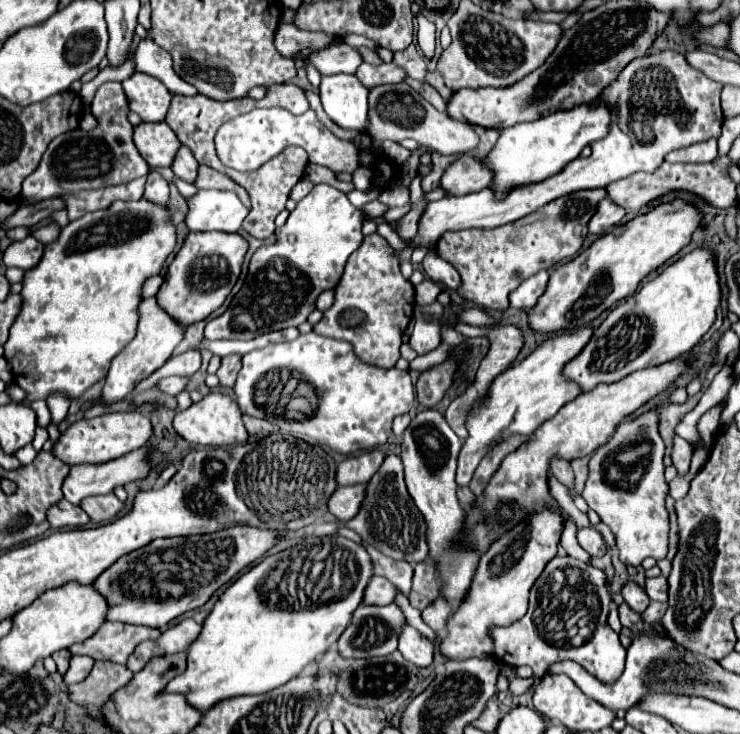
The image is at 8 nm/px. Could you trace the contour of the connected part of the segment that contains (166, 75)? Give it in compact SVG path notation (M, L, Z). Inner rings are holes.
M150 38L142 40L138 48L134 50L134 60L136 60L136 70L150 74L158 78L172 94L184 94L184 96L194 96L196 88L188 82L184 82L172 68L172 56L156 46Z

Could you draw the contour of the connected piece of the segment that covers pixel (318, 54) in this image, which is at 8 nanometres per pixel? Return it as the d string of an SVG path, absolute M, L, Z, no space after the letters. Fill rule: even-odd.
M338 44L324 50L314 50L308 56L302 56L304 64L312 64L322 76L330 74L354 74L362 64L362 56L348 44Z

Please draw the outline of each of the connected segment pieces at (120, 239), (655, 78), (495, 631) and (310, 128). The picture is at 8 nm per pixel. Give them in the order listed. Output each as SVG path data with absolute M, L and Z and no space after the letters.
M146 200L116 202L108 210L86 214L86 216L70 222L66 228L62 228L60 236L54 242L46 244L44 256L38 262L38 266L34 266L32 270L28 270L24 274L22 292L20 292L20 296L22 296L22 308L20 308L20 314L16 316L16 320L12 324L12 328L10 328L10 336L8 336L6 344L4 344L4 358L6 358L6 362L12 368L14 382L26 392L26 400L28 402L46 400L50 394L56 394L56 392L62 392L70 400L74 400L82 392L86 392L92 384L96 384L98 380L102 380L106 376L112 358L118 356L128 346L128 342L136 336L136 304L140 304L140 300L142 300L140 298L140 290L142 290L144 280L160 272L160 268L164 266L164 262L170 256L170 252L174 250L174 246L176 246L176 228L168 222L168 208L158 208L158 204L148 204Z
M674 50L636 58L598 96L600 102L610 104L612 120L608 134L594 142L590 158L578 158L576 162L570 162L562 172L542 180L540 184L518 188L512 192L512 196L508 196L508 200L502 202L494 200L488 188L460 198L442 198L438 202L430 202L418 220L416 236L410 238L410 242L404 242L404 246L408 250L428 250L444 232L466 228L496 228L520 220L522 216L546 206L560 196L586 188L604 188L610 182L626 178L634 172L654 172L664 162L668 152L720 136L724 120L720 108L720 92L722 84L716 84L704 72L692 68L686 58Z
M556 556L540 574L536 584L532 586L530 592L530 608L522 620L516 624L510 624L508 628L492 628L492 638L496 640L496 660L500 664L508 666L530 666L534 670L536 678L542 678L548 674L550 666L554 662L562 660L574 660L582 668L586 668L592 676L596 676L604 684L612 684L618 680L618 676L624 670L624 656L626 650L618 640L618 634L606 624L608 618L608 604L610 604L610 594L606 588L606 576L602 570L580 562L570 556Z
M254 108L252 112L220 126L216 134L216 152L220 160L240 172L260 168L264 162L278 156L286 146L302 146L308 154L309 163L326 166L334 172L352 174L358 166L358 150L354 144L338 140L326 126L320 124L314 110L308 110L302 116L286 114L284 118L284 108Z

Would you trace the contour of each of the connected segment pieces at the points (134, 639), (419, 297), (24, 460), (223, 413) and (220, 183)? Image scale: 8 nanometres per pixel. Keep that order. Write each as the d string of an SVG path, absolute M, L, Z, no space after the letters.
M104 622L94 636L84 642L72 644L68 650L72 654L92 656L94 660L110 660L126 664L134 648L144 640L156 640L160 630L148 626L130 626L120 622Z
M424 278L424 282L416 286L416 304L426 306L426 304L436 302L436 298L438 298L438 294L440 294L440 292L442 292L440 284L432 282L430 278Z
M27 444L26 446L19 449L14 456L21 462L23 466L30 464L36 457L36 450L32 444Z
M210 390L200 402L194 402L188 410L178 412L174 418L174 428L190 444L202 444L202 446L232 446L242 444L248 438L238 404L228 394L218 390Z
M200 166L200 176L196 178L196 188L230 190L230 192L234 192L246 204L246 208L250 208L250 196L248 196L248 192L242 186L238 186L234 180L230 180L228 176L220 174L220 172L216 172L216 170L208 168L208 166Z

